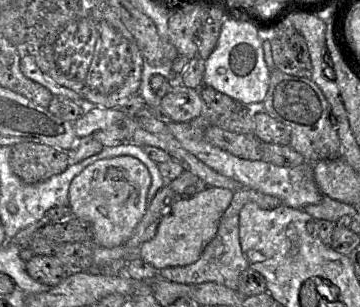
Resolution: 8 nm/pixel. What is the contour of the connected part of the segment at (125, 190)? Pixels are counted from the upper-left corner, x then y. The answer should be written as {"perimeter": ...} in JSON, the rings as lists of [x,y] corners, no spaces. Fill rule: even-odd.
{"perimeter":[[[132,156],[97,160],[83,169],[70,183],[69,208],[73,216],[89,225],[95,246],[113,248],[124,244],[147,209],[151,175],[147,167]]]}

